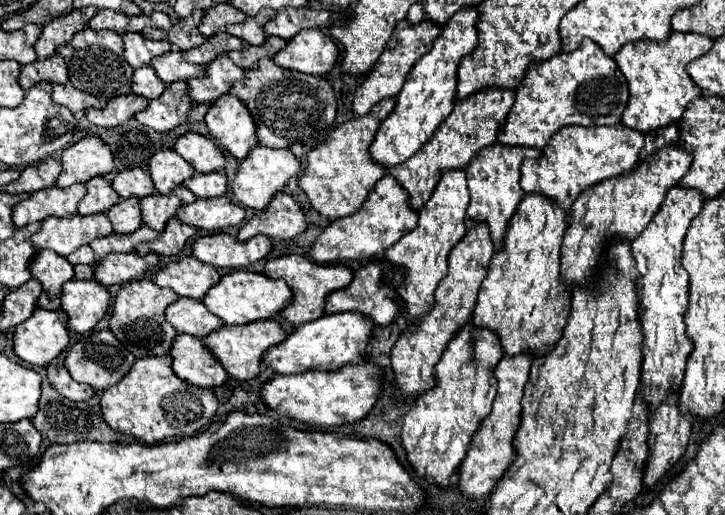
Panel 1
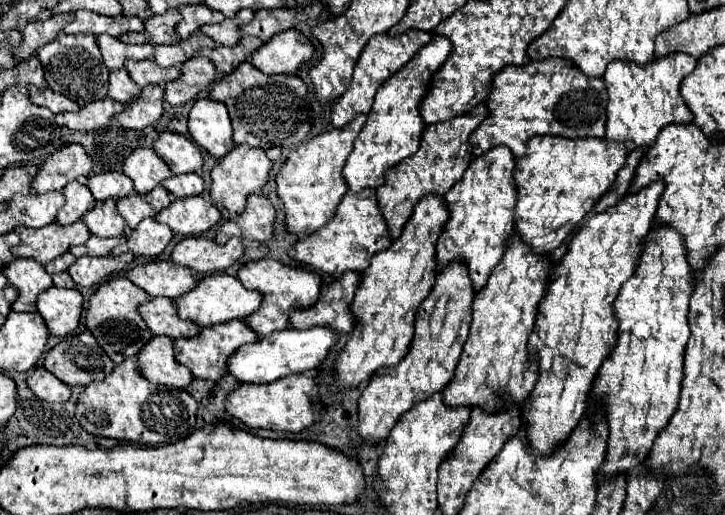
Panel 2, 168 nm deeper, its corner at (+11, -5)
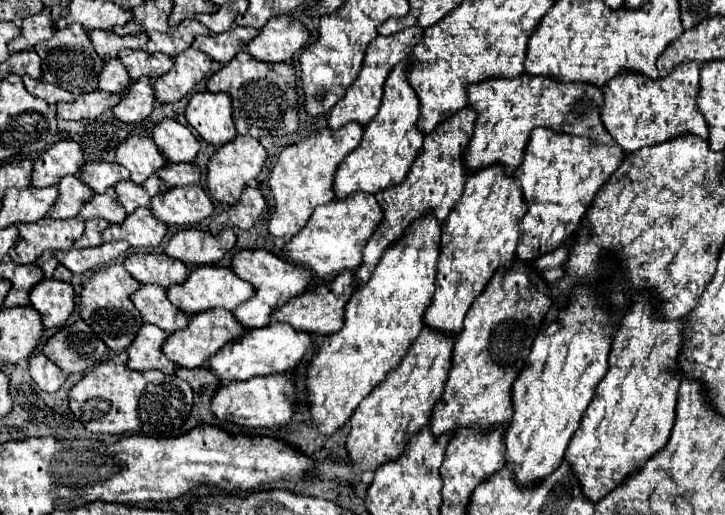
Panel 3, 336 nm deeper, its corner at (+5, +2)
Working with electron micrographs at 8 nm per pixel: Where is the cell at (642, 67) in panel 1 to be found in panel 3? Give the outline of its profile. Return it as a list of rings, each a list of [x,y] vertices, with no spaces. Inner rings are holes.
[[[683,62],[673,68],[665,78],[645,78],[639,72],[617,74],[605,86],[605,104],[601,120],[613,140],[625,150],[635,152],[643,146],[653,146],[673,138],[675,134],[695,134],[707,138],[707,122],[695,106],[699,92],[699,62]]]

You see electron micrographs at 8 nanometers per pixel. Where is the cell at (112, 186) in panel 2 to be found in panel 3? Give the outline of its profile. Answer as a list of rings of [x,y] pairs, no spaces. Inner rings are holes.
[[[87,164],[81,168],[79,178],[83,182],[87,182],[87,186],[93,188],[93,192],[103,194],[103,190],[107,190],[109,186],[115,186],[121,180],[129,180],[129,170],[125,170],[119,164]]]

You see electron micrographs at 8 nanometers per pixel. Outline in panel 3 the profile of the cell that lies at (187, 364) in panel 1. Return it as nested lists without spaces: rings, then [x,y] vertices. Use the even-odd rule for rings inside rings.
[[[143,324],[143,328],[139,330],[139,338],[135,338],[135,342],[127,348],[127,354],[129,354],[127,366],[139,372],[157,368],[163,374],[175,374],[177,366],[161,350],[167,336],[169,334],[159,326]]]

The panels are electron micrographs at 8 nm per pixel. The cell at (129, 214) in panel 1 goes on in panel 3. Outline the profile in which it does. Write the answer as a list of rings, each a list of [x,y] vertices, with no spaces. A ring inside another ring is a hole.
[[[109,188],[105,194],[95,194],[89,202],[83,204],[79,216],[83,220],[91,220],[91,218],[103,218],[111,224],[121,224],[123,218],[127,216],[127,212],[123,210],[123,206],[117,202],[117,194],[115,188]]]

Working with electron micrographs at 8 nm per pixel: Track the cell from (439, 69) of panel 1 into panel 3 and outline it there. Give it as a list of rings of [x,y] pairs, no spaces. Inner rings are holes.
[[[399,62],[385,80],[385,92],[383,102],[377,112],[377,116],[365,126],[365,134],[361,144],[339,164],[339,172],[335,174],[335,192],[337,198],[345,198],[347,194],[355,192],[379,192],[387,186],[399,184],[407,170],[411,168],[411,162],[415,160],[417,152],[423,146],[423,132],[417,128],[417,120],[421,114],[419,100],[415,90],[409,86],[407,80],[409,62]]]

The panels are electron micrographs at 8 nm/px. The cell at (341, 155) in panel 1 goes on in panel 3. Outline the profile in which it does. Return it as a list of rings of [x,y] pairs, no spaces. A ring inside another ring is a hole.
[[[349,122],[343,128],[319,130],[309,138],[287,146],[277,164],[269,174],[269,188],[275,198],[275,212],[269,218],[269,232],[273,236],[291,238],[295,236],[311,218],[313,210],[321,204],[335,200],[333,178],[347,154],[351,154],[363,136],[363,126],[359,122]]]

